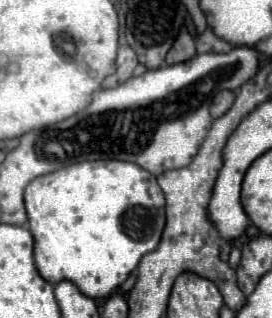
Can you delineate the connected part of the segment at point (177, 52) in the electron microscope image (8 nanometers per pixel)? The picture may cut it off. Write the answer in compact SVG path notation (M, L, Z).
M183 28L183 32L179 34L179 40L175 40L171 52L167 54L167 64L181 64L187 62L195 56L195 40L193 36L187 32L187 28Z

